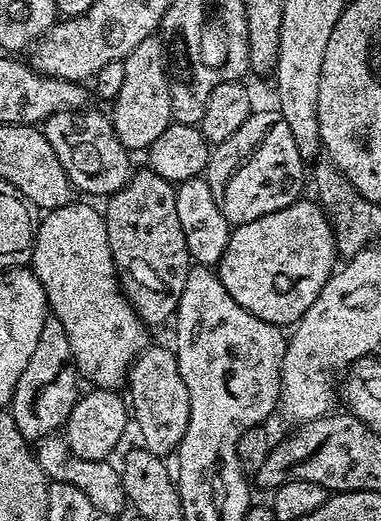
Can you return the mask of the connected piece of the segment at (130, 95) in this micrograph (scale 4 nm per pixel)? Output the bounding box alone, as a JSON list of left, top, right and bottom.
[111,34,174,153]

